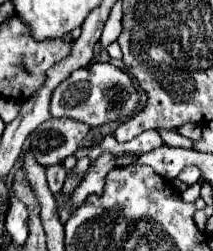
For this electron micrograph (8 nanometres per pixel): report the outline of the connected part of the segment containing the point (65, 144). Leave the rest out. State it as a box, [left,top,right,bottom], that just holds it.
[31,118,91,168]

